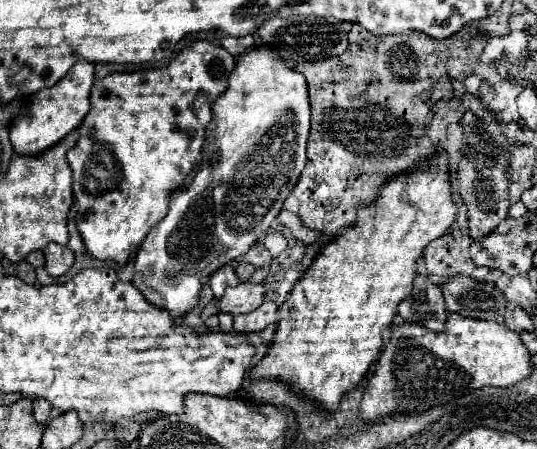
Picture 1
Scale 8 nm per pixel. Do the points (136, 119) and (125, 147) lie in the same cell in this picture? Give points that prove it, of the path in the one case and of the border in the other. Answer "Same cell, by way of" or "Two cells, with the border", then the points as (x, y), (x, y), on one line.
Same cell, by way of (125, 146)

